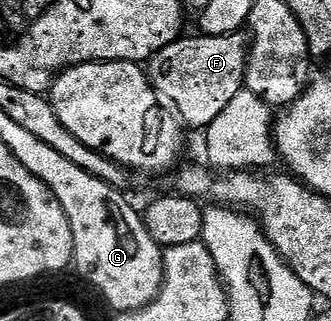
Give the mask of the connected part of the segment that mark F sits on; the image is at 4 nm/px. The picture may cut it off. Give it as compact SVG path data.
M235 32L232 36L194 35L184 35L162 48L151 57L145 71L160 101L170 105L174 115L188 129L206 130L213 118L229 106L229 101L244 91L249 40L243 32Z

